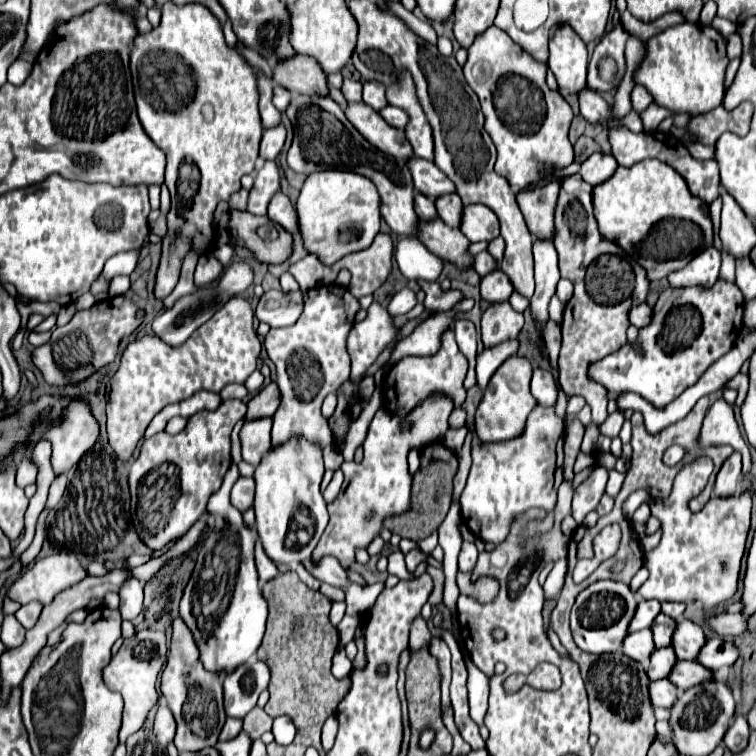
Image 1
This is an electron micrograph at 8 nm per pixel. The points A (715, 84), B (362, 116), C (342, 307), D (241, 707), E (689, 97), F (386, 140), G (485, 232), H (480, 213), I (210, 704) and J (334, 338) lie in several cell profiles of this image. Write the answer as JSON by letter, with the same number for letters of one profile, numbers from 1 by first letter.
{"A":1,"B":2,"C":3,"D":4,"E":1,"F":2,"G":5,"H":5,"I":6,"J":3}

